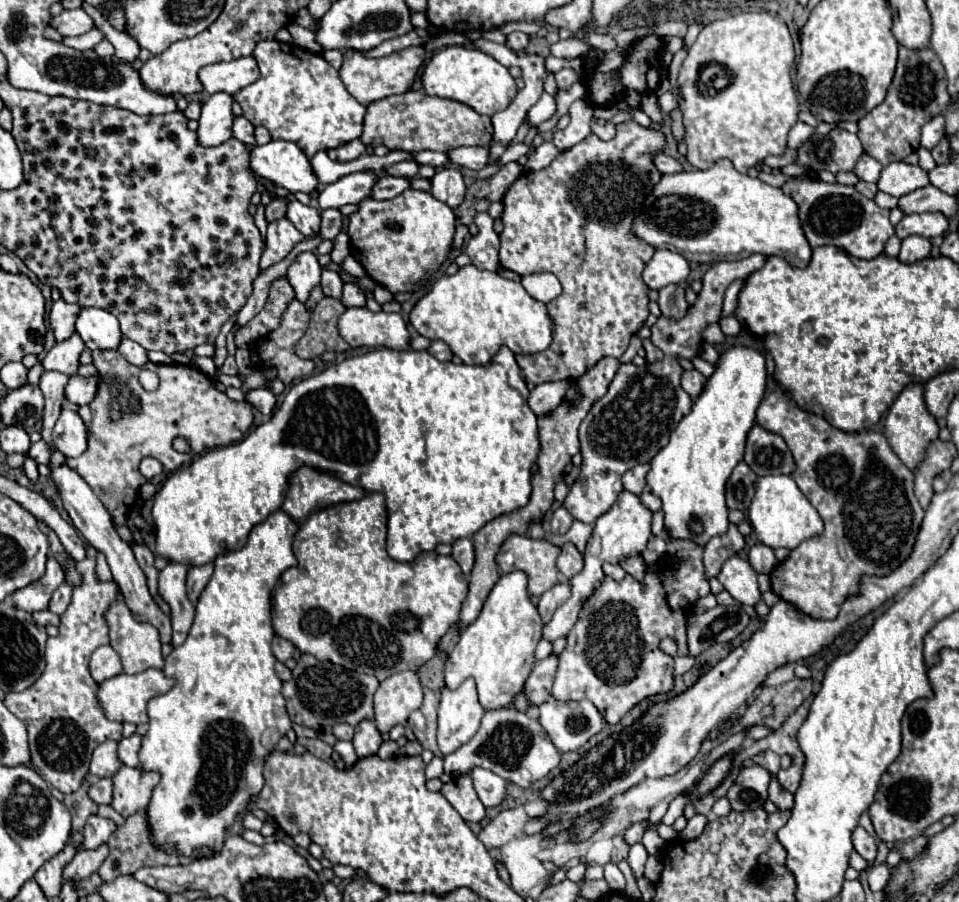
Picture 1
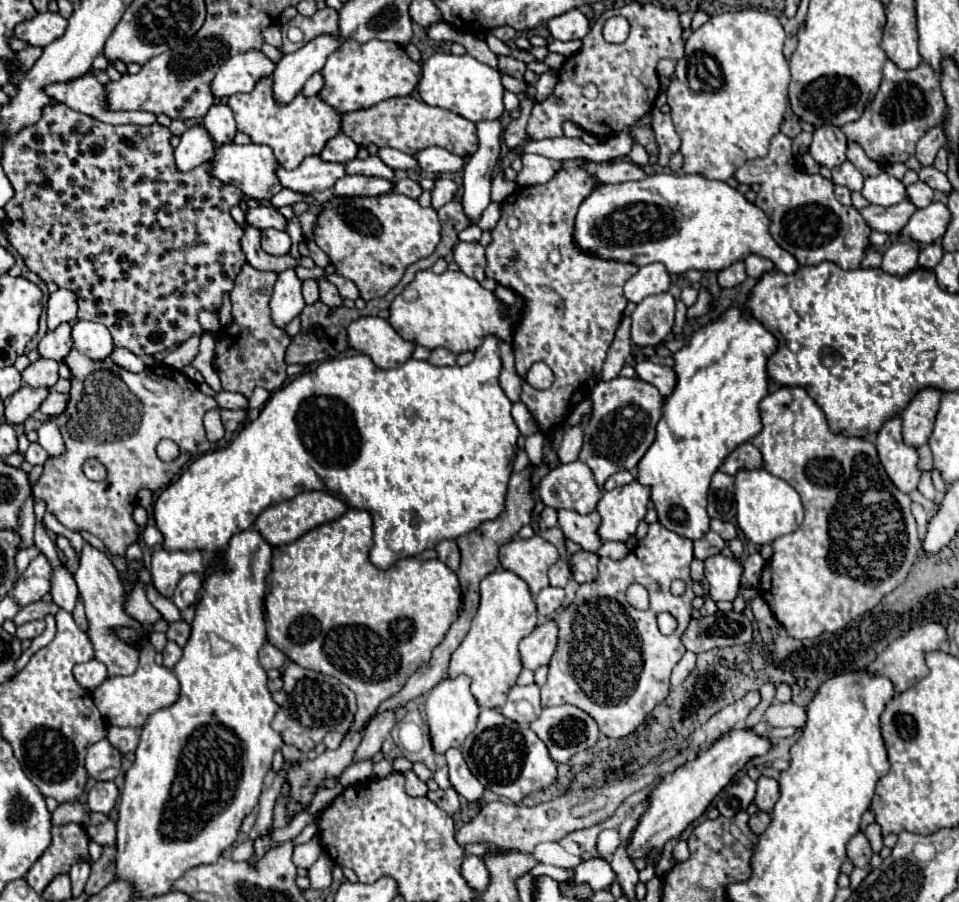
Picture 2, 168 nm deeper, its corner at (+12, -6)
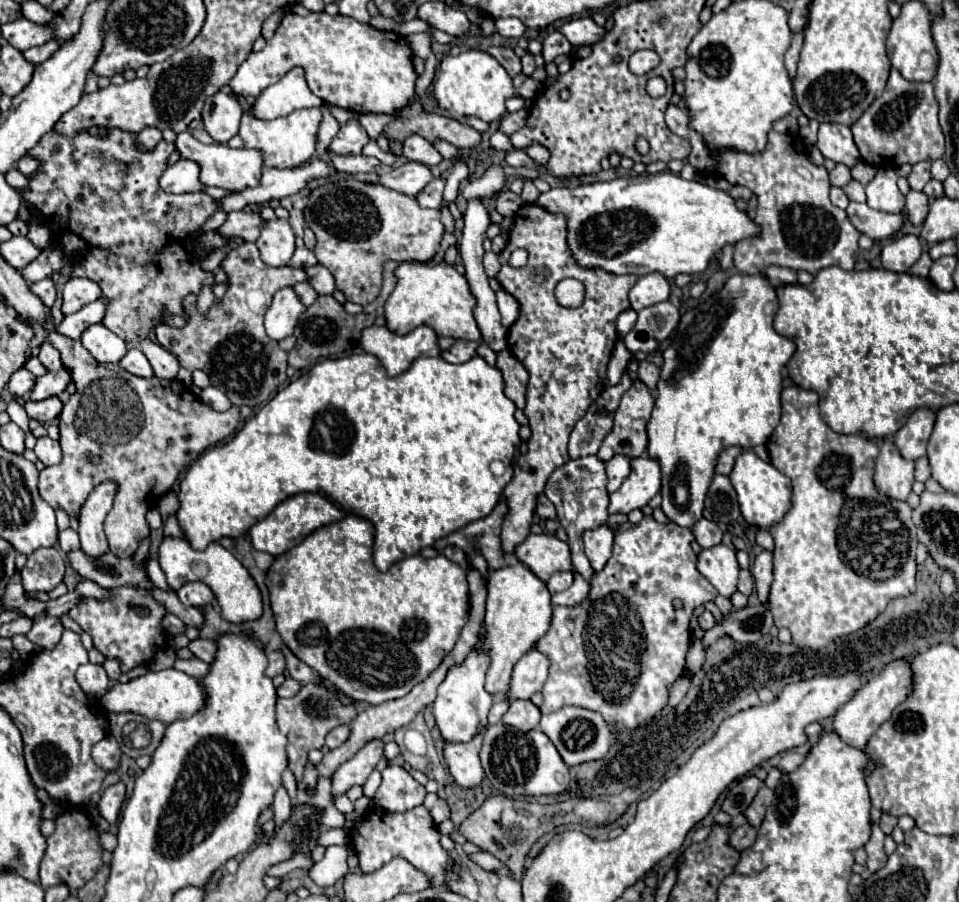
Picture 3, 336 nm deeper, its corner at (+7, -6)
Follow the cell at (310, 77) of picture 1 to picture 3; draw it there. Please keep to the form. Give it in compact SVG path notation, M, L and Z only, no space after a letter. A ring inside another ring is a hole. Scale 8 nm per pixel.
M319 108L293 110L289 116L275 118L275 120L251 118L249 110L245 110L245 114L241 118L239 136L243 138L245 148L259 150L263 154L263 166L267 166L267 168L297 168L297 166L301 166L301 162L309 160L315 154L319 122L321 122Z

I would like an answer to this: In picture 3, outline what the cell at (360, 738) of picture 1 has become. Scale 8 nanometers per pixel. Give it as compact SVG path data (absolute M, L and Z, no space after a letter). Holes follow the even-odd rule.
M345 516L341 522L323 526L309 534L293 552L281 554L275 558L273 566L267 572L267 588L269 588L269 598L271 598L271 608L275 614L277 622L277 632L281 634L283 642L289 646L289 650L303 660L307 666L311 666L323 680L333 684L337 690L343 694L359 700L359 702L369 702L369 704L383 704L387 700L397 700L405 694L411 692L411 688L419 682L423 682L441 662L443 658L453 650L461 628L467 624L467 610L469 610L469 590L467 590L467 572L447 560L443 554L437 554L435 558L423 558L419 554L407 556L401 562L393 564L387 572L379 572L371 560L371 546L373 546L373 526L369 520L359 518L359 516Z

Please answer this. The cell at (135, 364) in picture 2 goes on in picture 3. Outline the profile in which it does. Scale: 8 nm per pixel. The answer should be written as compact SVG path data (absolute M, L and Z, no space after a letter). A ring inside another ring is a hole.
M131 348L121 360L119 360L119 366L125 368L127 372L135 374L135 376L141 376L141 378L151 378L153 376L153 368L147 360L147 356L137 350L137 348Z

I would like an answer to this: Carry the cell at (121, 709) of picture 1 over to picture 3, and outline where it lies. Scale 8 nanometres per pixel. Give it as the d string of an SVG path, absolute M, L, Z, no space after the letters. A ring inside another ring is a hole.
M167 668L161 672L149 670L147 674L127 682L127 684L115 684L109 688L109 692L101 698L101 704L107 712L135 712L141 716L147 716L149 720L159 720L163 724L171 724L175 720L187 720L195 712L199 712L205 706L207 692L201 680L175 670Z

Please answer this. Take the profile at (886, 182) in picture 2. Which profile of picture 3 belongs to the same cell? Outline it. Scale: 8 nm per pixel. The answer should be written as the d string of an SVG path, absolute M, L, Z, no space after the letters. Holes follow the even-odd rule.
M879 168L877 176L865 186L867 204L881 212L899 214L905 206L905 196L897 188L897 178L893 168Z

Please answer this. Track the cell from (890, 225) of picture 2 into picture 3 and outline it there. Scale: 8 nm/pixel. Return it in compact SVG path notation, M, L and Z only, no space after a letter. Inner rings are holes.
M849 202L845 212L847 212L851 224L861 234L869 236L871 240L887 240L903 224L901 214L887 214L881 210L873 210L867 204L859 204L859 202Z

